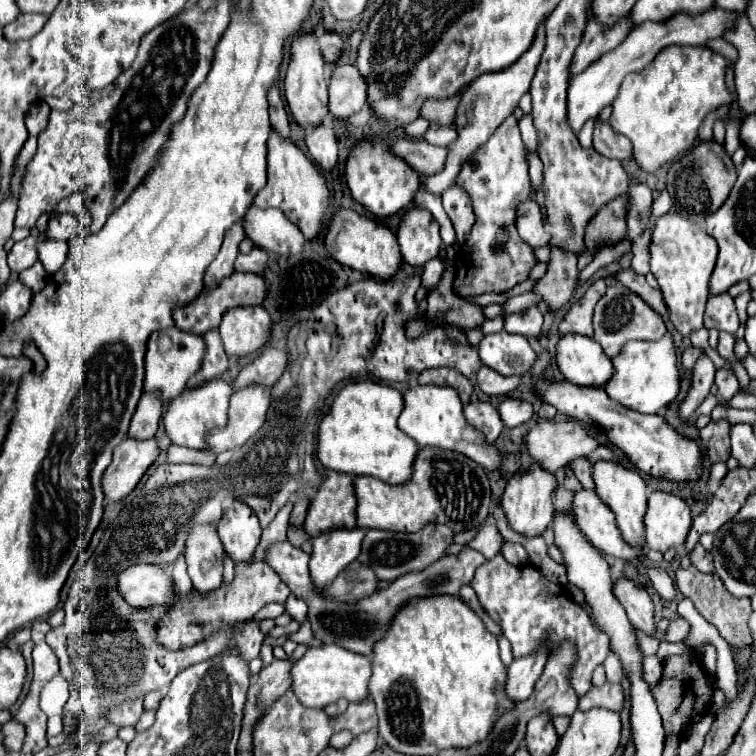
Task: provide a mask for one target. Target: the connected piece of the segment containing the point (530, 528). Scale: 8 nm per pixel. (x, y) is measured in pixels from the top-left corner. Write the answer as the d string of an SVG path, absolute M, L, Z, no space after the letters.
M532 461L526 469L520 469L506 485L502 495L502 507L510 521L510 527L526 537L540 535L546 525L554 519L554 491L558 489L558 481L554 473L548 473L538 461Z

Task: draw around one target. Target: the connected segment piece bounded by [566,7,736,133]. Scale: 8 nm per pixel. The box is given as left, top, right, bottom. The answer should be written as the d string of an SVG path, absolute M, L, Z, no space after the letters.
M710 7L708 11L704 11L698 17L690 17L690 15L674 15L668 23L644 23L640 27L636 27L634 31L630 31L630 35L616 47L612 49L608 55L604 55L602 59L598 59L596 63L592 63L592 67L588 67L588 71L582 71L580 75L576 75L576 79L570 81L568 85L568 125L574 133L580 133L582 125L588 119L594 119L602 107L610 105L612 99L618 95L620 83L622 79L632 73L632 71L642 71L646 67L648 61L652 61L660 49L668 47L668 45L706 45L706 39L712 37L722 37L726 27L732 27L736 13L718 9L718 7Z

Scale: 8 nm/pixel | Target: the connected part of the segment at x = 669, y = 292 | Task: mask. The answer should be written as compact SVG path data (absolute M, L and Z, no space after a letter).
M670 211L656 219L656 229L650 243L650 267L668 305L670 319L684 337L688 337L692 329L700 329L704 325L704 305L710 295L708 281L716 265L716 255L716 239L688 219Z

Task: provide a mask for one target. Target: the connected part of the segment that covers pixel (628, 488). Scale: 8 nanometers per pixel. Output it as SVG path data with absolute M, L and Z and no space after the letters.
M596 461L594 463L594 483L596 483L596 493L600 495L600 499L616 513L616 523L624 535L624 539L632 545L640 545L644 547L644 511L646 511L646 483L640 477L640 473L636 469L628 469L622 467L620 463L614 461Z

